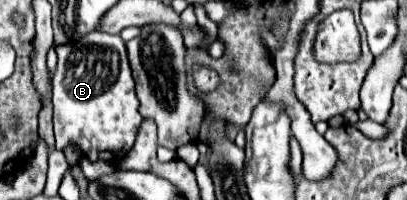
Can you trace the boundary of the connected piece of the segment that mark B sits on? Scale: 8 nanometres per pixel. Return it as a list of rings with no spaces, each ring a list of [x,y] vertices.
[[[91,32],[79,42],[55,46],[55,140],[57,150],[77,146],[91,162],[105,160],[119,164],[133,148],[139,124],[139,100],[135,96],[135,80],[131,76],[127,48],[121,36]]]

